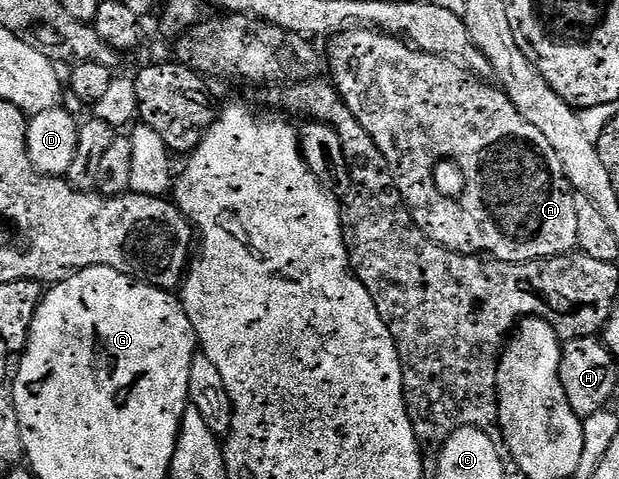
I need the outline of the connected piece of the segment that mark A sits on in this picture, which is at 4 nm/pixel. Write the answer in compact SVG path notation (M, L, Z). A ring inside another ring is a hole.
M358 25L346 30L340 31L338 34L330 36L329 42L331 43L327 47L325 47L325 59L331 62L331 75L330 78L333 80L336 87L339 89L339 96L342 97L344 105L350 109L353 113L353 117L357 117L357 121L363 128L365 129L365 133L369 133L373 137L373 141L377 145L379 149L381 149L381 153L387 159L388 163L391 164L394 173L395 173L395 184L399 187L399 192L401 193L401 197L407 203L407 208L411 211L411 216L413 217L413 221L417 224L418 227L426 233L430 239L435 243L441 244L442 247L448 247L451 251L456 251L457 253L461 253L462 255L482 255L482 256L490 256L493 259L500 259L501 261L509 261L510 263L524 263L525 261L533 261L534 259L548 259L549 257L557 257L558 255L569 255L572 254L578 248L579 245L579 237L577 235L577 205L575 204L575 200L577 198L576 192L573 190L571 183L565 177L565 168L563 168L563 162L561 161L561 157L557 157L557 149L553 149L553 145L549 145L549 140L545 138L545 133L541 133L541 129L536 129L535 126L529 125L529 121L525 121L525 117L521 117L521 113L518 109L513 105L513 101L510 97L507 96L505 90L500 89L498 86L490 87L487 83L482 83L481 80L478 79L475 75L470 75L469 72L466 71L465 68L462 67L462 62L456 61L451 57L444 57L441 55L431 55L427 51L421 51L416 49L412 44L408 43L406 39L398 36L398 35L388 35L382 31L378 31L376 29L372 29L369 27L360 27ZM442 159L452 159L453 162L456 163L457 166L463 170L463 196L460 199L450 199L447 195L442 195L439 192L439 187L435 184L435 166L438 165Z

